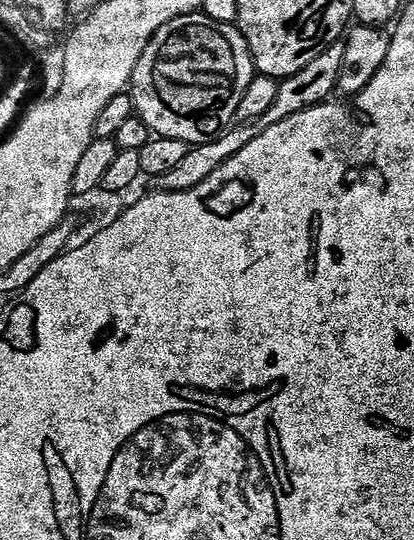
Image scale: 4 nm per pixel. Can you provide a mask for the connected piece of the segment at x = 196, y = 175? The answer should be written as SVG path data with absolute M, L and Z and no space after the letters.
M342 40L333 43L329 47L325 47L325 51L321 51L321 55L317 55L317 59L313 59L313 63L301 67L301 71L297 75L282 78L279 81L277 99L273 99L273 107L269 107L269 111L265 111L259 117L254 117L249 122L239 123L228 128L220 133L214 141L192 147L189 155L185 155L185 160L175 170L169 171L169 175L158 178L158 188L172 193L173 191L189 191L193 187L197 187L197 183L205 183L205 179L209 179L209 175L213 175L213 171L217 171L217 167L221 167L229 159L233 159L233 155L237 155L237 151L249 147L249 143L253 143L253 139L257 139L257 135L269 131L269 127L289 119L301 111L311 109L314 105L324 104L330 98L327 96L338 90L341 65L345 60L345 49Z

